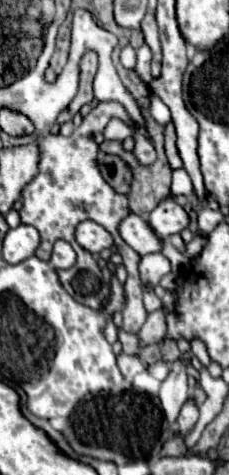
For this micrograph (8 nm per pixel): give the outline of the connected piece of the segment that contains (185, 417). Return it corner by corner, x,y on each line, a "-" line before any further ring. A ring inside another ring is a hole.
189,398
189,400
183,404
183,408
181,408
181,412
179,412
179,418
177,418
179,430
181,430
183,436
193,430
195,422
197,422
197,416
199,416
199,408
197,408
195,400

